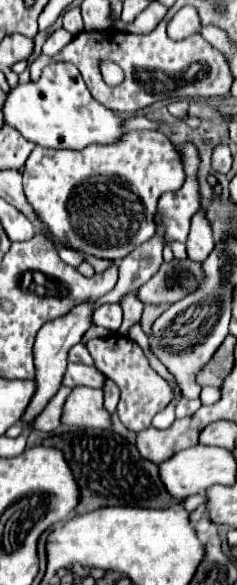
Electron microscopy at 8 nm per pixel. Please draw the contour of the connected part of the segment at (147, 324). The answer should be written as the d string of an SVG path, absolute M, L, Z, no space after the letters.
M148 304L144 306L140 325L142 330L146 333L146 336L152 335L152 322L154 322L154 320L156 320L156 316L160 316L166 308L168 308L168 304L162 304L162 306Z

